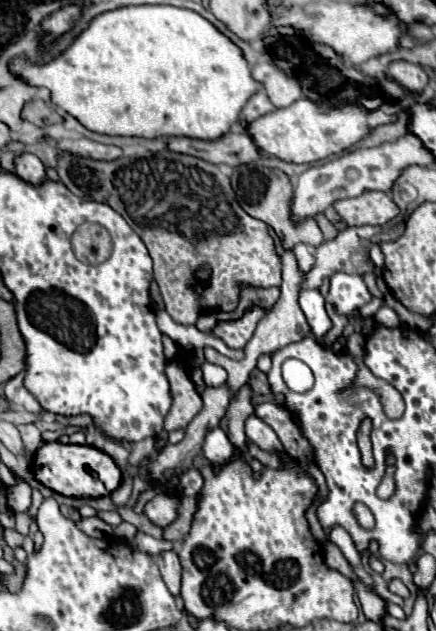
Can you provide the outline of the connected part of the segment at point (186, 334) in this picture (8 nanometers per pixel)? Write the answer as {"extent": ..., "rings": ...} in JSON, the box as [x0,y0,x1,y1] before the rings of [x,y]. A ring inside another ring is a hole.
{"extent":[156,310,242,358],"rings":[[[164,310],[156,312],[156,322],[158,322],[160,332],[166,334],[168,338],[172,338],[182,348],[186,348],[186,346],[196,346],[196,348],[210,346],[228,358],[242,358],[242,350],[238,350],[238,354],[234,354],[234,350],[230,350],[228,346],[222,346],[222,342],[218,342],[218,338],[210,336],[210,332],[198,332],[196,326],[178,324]]]}

